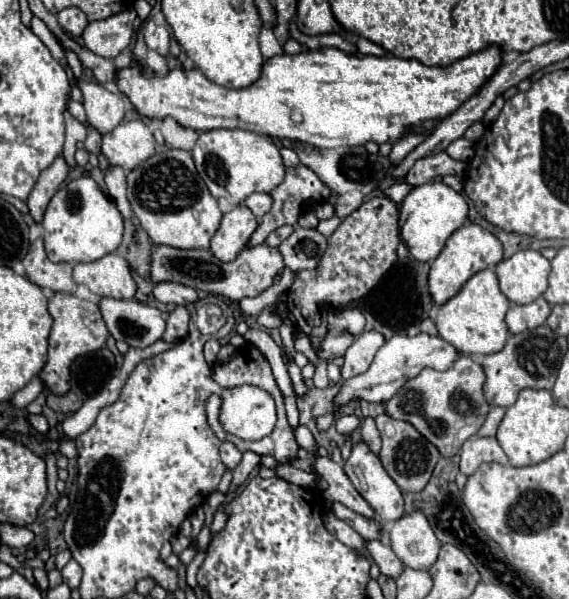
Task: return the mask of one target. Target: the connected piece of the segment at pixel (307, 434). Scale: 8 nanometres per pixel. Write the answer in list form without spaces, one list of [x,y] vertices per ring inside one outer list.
[[[299,425],[299,427],[295,429],[295,439],[297,439],[297,443],[299,443],[303,449],[307,449],[309,453],[313,453],[313,451],[317,449],[317,443],[313,441],[311,431],[309,431],[307,427],[303,427],[303,425]]]

